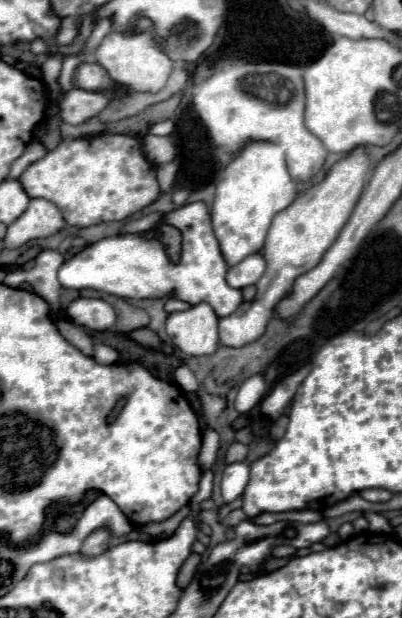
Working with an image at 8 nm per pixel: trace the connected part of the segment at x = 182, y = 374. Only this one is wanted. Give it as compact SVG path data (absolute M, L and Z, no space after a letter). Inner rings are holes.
M188 366L176 368L176 378L174 378L174 380L178 382L178 386L180 386L184 392L196 392L196 390L198 390L198 380L196 380L196 376L192 374L192 370L190 370Z

